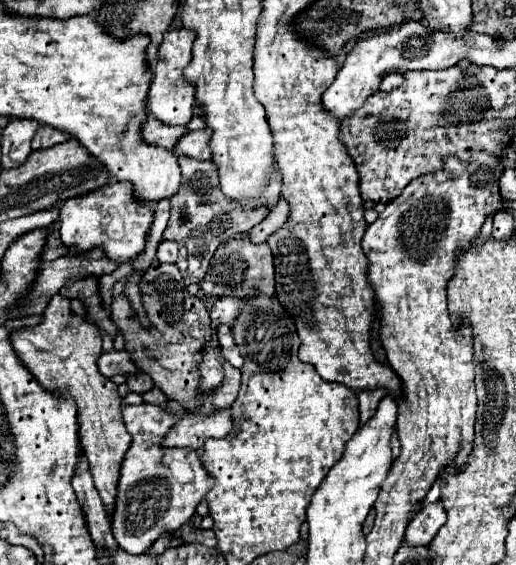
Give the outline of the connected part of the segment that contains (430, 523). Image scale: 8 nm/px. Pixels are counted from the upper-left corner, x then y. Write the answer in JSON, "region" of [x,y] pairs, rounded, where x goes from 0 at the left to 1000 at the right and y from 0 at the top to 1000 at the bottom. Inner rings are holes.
{"region":[[[855,887],[831,890],[800,915],[800,922],[785,943],[785,961],[793,968],[831,965],[859,929],[862,929],[862,901],[859,901]]]}

